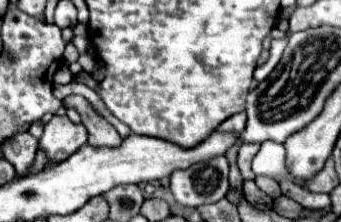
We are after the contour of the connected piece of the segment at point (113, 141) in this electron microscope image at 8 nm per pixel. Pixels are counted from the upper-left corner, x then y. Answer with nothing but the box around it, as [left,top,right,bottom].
[63,95,121,147]

